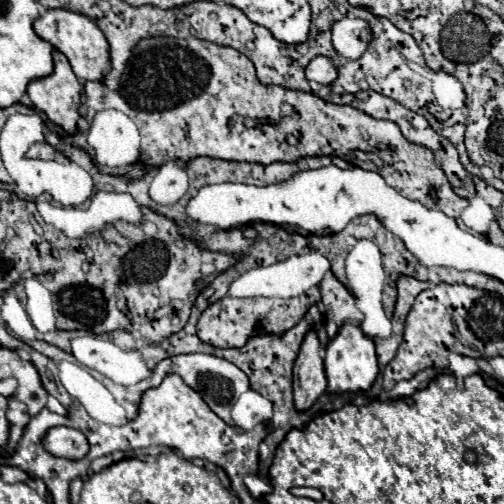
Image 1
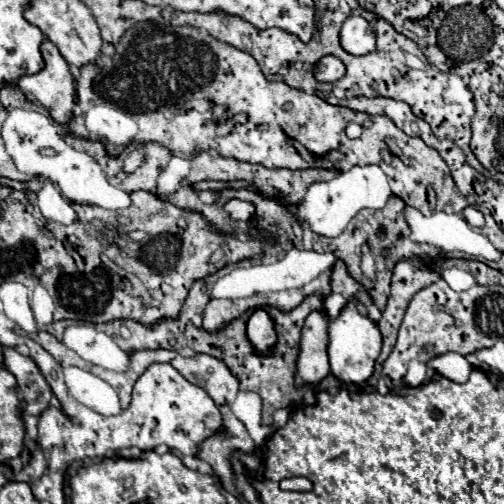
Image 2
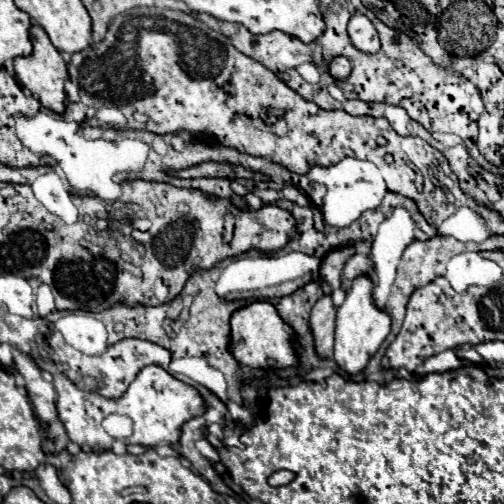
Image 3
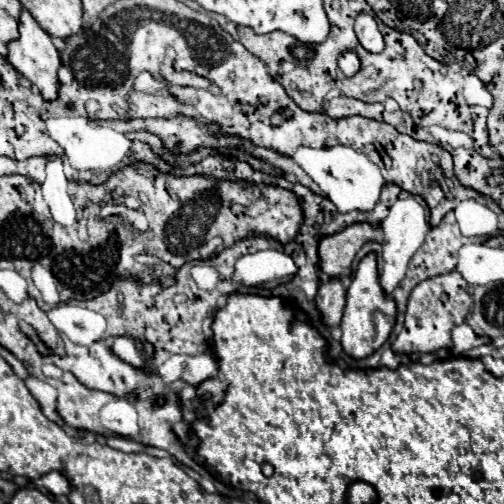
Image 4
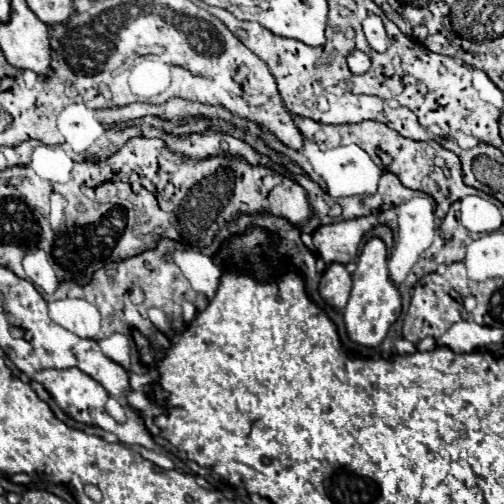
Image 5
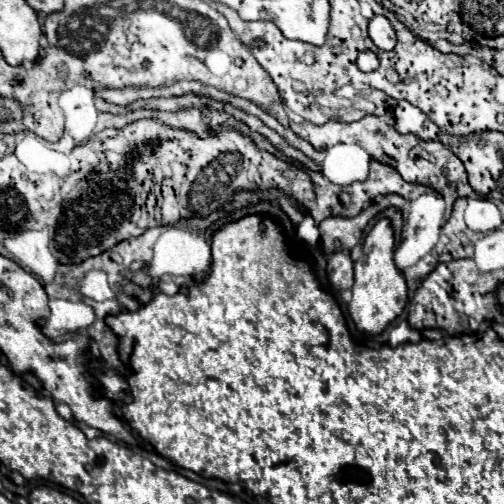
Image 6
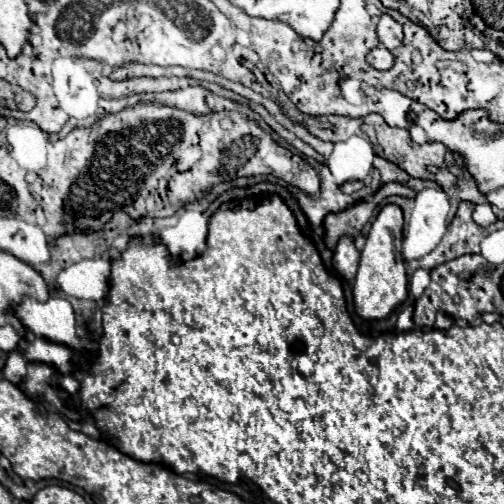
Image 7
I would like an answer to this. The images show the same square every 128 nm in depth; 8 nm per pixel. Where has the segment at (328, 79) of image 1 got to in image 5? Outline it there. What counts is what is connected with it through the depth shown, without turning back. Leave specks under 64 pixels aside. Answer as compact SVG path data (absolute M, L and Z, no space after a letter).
M352 50L352 52L348 54L346 62L348 62L348 68L350 68L352 74L364 74L364 72L368 70L370 58L368 58L364 52L360 52L360 50Z

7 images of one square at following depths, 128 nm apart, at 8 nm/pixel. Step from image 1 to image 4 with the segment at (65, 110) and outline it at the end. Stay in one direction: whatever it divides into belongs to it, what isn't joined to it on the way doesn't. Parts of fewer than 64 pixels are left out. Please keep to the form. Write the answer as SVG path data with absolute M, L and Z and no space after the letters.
M28 10L20 16L20 38L8 44L8 62L24 76L28 78L42 94L44 100L56 100L58 98L58 68L60 68L60 54L52 44L52 38L36 24L32 14Z

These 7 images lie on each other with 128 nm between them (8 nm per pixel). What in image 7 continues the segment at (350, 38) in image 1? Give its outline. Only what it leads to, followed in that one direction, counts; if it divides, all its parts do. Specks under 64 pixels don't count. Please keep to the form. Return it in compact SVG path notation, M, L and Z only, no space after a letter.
M382 14L382 16L380 16L380 22L378 22L378 26L376 26L376 34L378 34L380 42L382 42L390 52L396 50L396 48L402 44L402 38L404 38L402 26L400 26L394 18L390 18L388 14Z

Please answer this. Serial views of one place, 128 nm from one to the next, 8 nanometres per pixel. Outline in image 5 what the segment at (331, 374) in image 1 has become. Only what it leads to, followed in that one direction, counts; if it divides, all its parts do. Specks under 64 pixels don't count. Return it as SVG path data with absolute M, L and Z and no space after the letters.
M372 238L366 242L356 272L352 274L352 294L344 308L344 324L348 338L360 346L376 348L386 338L390 326L396 322L402 310L402 300L398 288L392 284L386 268L386 246L380 238Z

